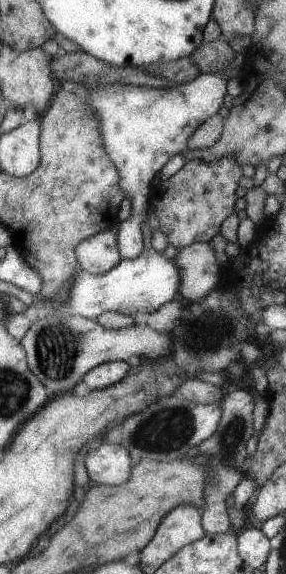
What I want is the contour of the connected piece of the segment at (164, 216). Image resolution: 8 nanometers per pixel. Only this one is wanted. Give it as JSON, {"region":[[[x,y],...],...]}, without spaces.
{"region":[[[219,157],[217,161],[209,163],[203,160],[191,160],[186,161],[174,175],[159,184],[157,190],[151,191],[153,197],[151,207],[158,219],[159,230],[167,236],[167,243],[179,249],[192,243],[209,242],[219,232],[221,223],[233,213],[233,201],[235,201],[233,191],[237,189],[239,177],[241,177],[241,169],[233,157]]]}

